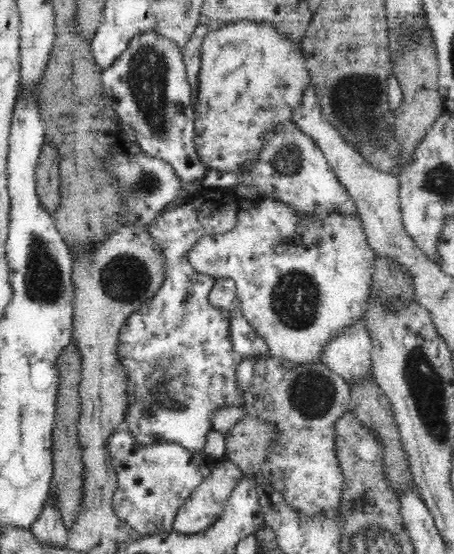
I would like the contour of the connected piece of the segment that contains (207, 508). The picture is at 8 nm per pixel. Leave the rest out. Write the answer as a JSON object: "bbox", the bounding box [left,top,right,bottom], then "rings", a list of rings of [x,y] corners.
{"bbox":[172,458,243,535],"rings":[[[225,458],[216,461],[211,475],[195,488],[192,496],[177,510],[177,517],[175,517],[172,531],[179,534],[193,535],[211,527],[223,514],[229,496],[243,478],[243,472],[232,461]]]}

